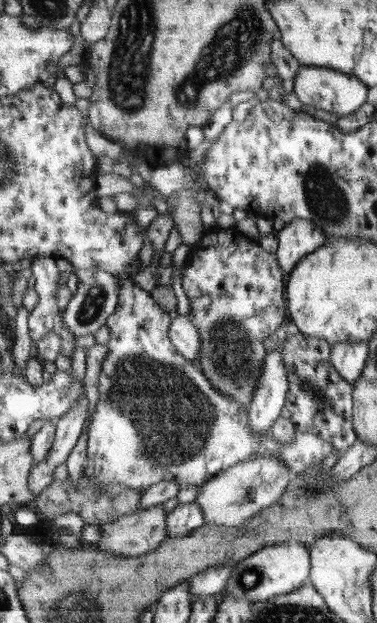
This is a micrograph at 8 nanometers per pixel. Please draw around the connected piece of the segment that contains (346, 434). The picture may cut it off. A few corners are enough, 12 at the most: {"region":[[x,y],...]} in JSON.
{"region":[[288,334],[286,408],[297,430],[345,451],[354,387],[329,341]]}

